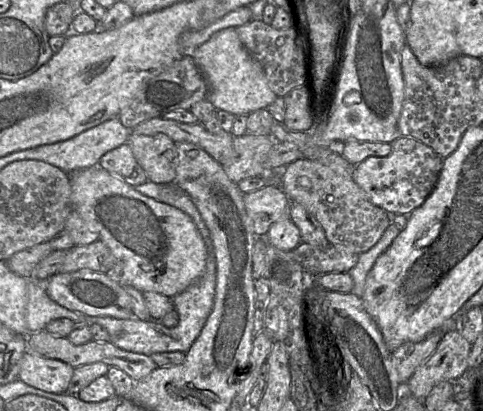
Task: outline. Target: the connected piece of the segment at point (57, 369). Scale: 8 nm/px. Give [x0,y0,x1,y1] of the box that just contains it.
[19,351,74,394]

